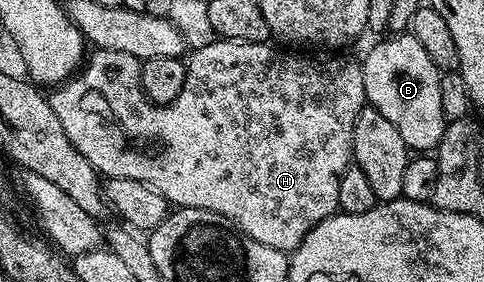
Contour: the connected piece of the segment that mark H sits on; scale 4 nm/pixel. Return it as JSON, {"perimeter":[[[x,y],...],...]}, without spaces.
{"perimeter":[[[216,39],[212,43],[208,43],[208,47],[200,47],[193,50],[189,54],[188,64],[186,66],[186,78],[184,79],[184,87],[180,91],[180,95],[176,95],[176,99],[172,99],[166,105],[155,105],[153,101],[146,99],[146,93],[142,89],[140,83],[140,71],[142,66],[136,58],[128,55],[125,51],[108,51],[107,49],[94,49],[93,52],[85,58],[80,71],[74,73],[69,80],[65,80],[53,90],[54,94],[49,94],[48,100],[52,111],[56,111],[56,119],[60,119],[60,127],[64,127],[64,135],[68,135],[70,145],[76,147],[76,151],[80,151],[80,155],[84,155],[84,159],[88,159],[88,163],[92,163],[92,167],[103,178],[109,179],[112,177],[123,177],[124,179],[136,179],[143,181],[148,187],[152,187],[156,191],[160,191],[160,195],[164,195],[164,199],[171,206],[181,207],[184,209],[203,209],[204,211],[212,211],[216,215],[220,215],[233,228],[237,229],[244,237],[256,239],[256,243],[264,243],[264,247],[276,247],[283,251],[293,251],[308,235],[308,231],[312,231],[312,227],[316,227],[324,219],[334,216],[338,209],[338,196],[340,195],[340,179],[344,175],[344,171],[349,169],[354,156],[354,128],[356,127],[356,119],[360,115],[360,111],[367,108],[368,102],[366,99],[366,71],[361,60],[353,61],[350,57],[338,57],[342,55],[314,55],[318,57],[301,57],[301,52],[290,51],[294,53],[281,53],[278,49],[273,49],[270,43],[260,41],[228,41],[225,39]]]}

